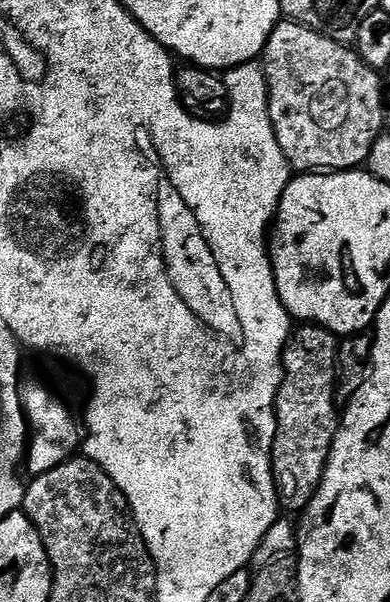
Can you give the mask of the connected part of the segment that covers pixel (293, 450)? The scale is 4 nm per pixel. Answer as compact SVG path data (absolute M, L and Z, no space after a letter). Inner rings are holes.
M315 323L293 328L284 347L284 377L276 396L272 474L281 510L289 509L295 515L303 514L310 499L314 499L336 438L336 357L339 354L337 334Z

